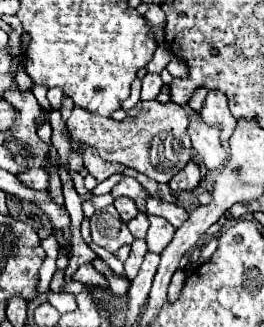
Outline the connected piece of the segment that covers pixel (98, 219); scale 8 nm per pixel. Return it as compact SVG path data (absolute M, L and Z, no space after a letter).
M114 205L96 209L96 213L90 219L90 231L92 231L92 241L110 253L116 253L122 245L130 245L134 241L132 233L120 219Z

